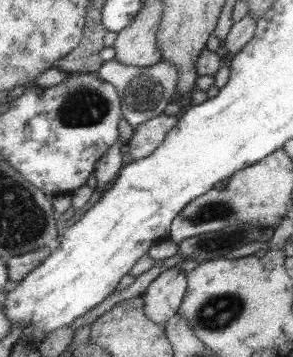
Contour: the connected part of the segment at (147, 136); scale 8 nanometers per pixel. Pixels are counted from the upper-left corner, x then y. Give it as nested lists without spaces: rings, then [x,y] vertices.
[[[162,113],[136,127],[127,143],[132,162],[145,159],[154,153],[164,142],[166,135],[177,125],[177,121],[175,116]]]

